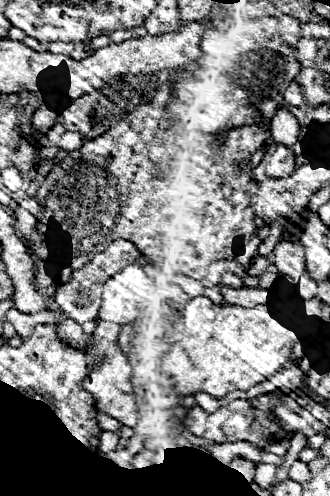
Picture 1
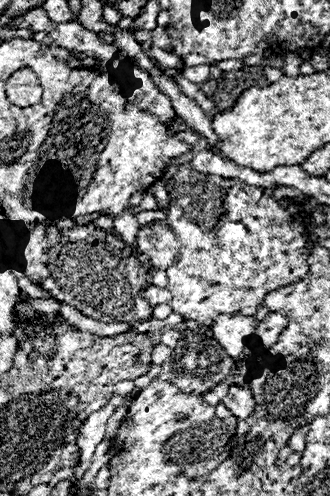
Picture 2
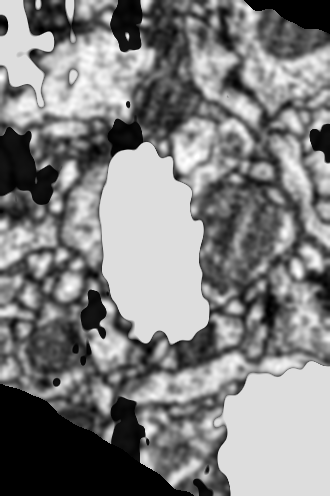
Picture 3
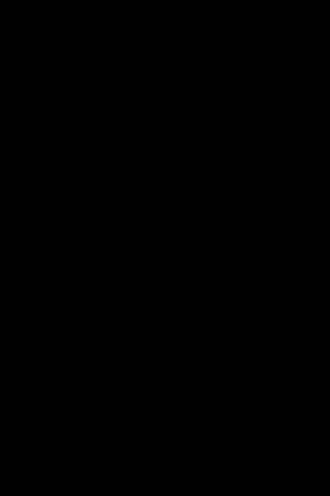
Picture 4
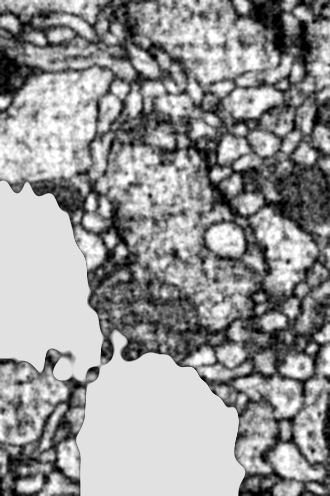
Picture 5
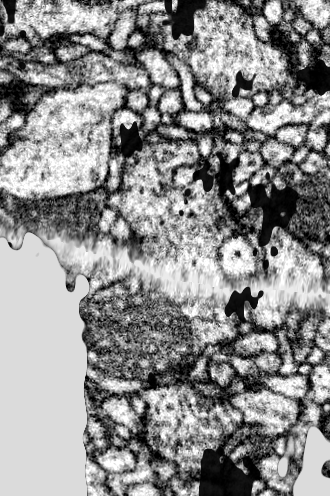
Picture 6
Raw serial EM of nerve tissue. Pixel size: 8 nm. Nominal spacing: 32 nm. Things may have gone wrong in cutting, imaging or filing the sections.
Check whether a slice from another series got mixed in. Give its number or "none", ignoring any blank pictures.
2

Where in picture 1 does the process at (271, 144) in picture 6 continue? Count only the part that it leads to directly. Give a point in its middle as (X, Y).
(285, 130)

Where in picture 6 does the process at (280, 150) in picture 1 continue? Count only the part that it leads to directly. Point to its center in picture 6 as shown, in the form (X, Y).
(248, 164)

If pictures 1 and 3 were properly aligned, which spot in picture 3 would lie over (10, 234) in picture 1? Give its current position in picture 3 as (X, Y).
(303, 214)

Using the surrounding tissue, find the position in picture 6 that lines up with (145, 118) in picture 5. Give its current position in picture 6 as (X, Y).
(163, 135)

